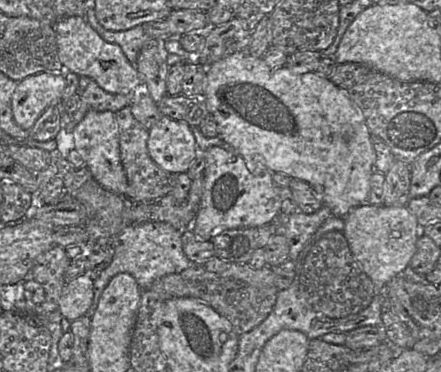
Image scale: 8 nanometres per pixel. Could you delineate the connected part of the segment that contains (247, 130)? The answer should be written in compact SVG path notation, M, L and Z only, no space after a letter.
M248 50L235 52L206 68L203 99L217 124L217 137L245 162L260 162L271 172L307 182L332 215L339 218L368 202L376 152L365 117L346 90L317 72L296 73L287 66L272 69L264 58L254 57Z

